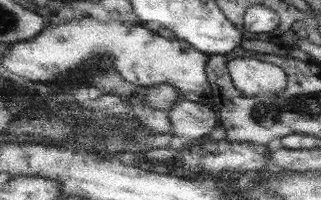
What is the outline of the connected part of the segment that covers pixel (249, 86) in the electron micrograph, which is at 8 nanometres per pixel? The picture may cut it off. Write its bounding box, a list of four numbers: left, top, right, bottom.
[227,57,287,98]

